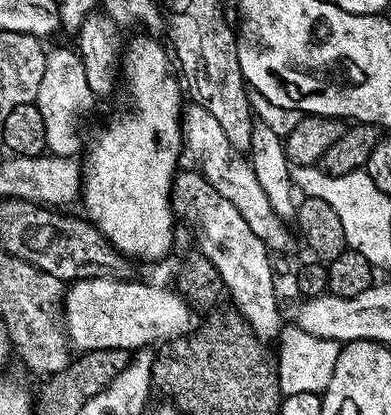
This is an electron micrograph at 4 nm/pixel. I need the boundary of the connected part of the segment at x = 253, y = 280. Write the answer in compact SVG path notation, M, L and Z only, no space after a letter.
M194 171L177 172L172 189L173 210L179 216L182 214L192 221L202 220L200 251L214 264L225 285L227 296L235 304L235 310L261 341L275 342L283 329L284 319L278 309L270 250L252 232L236 207L219 195L201 172Z

